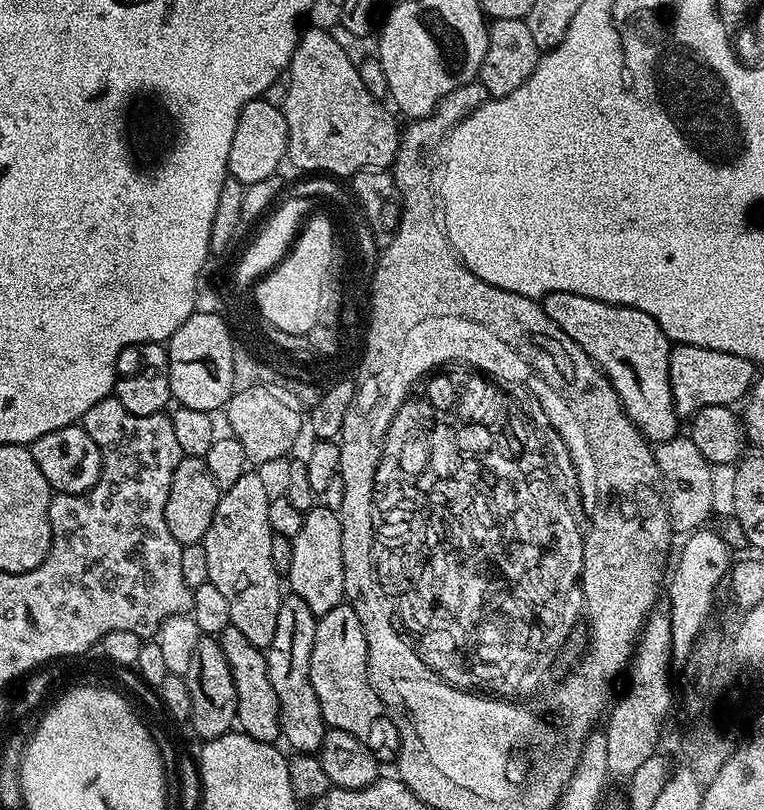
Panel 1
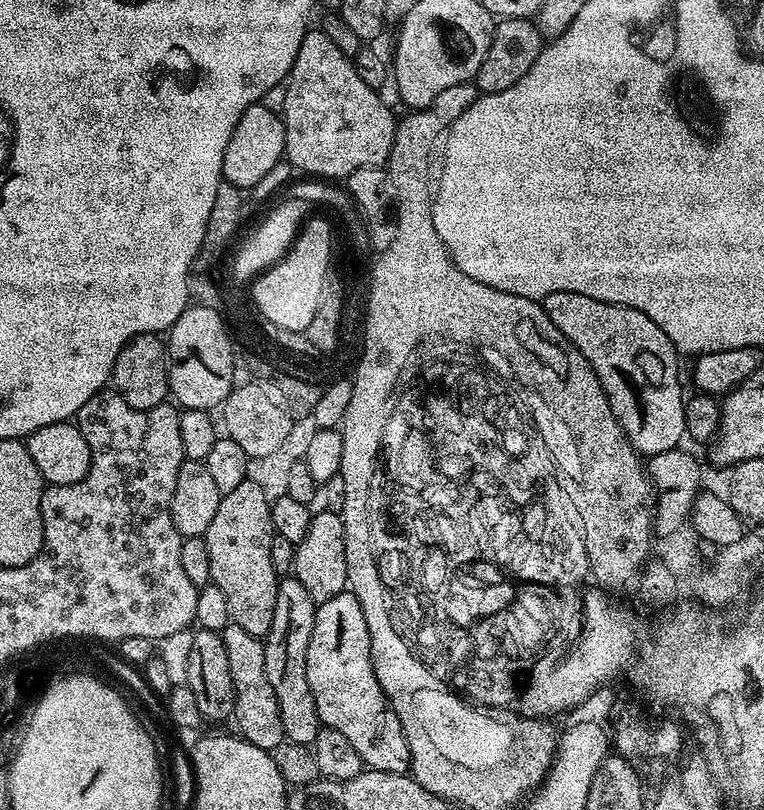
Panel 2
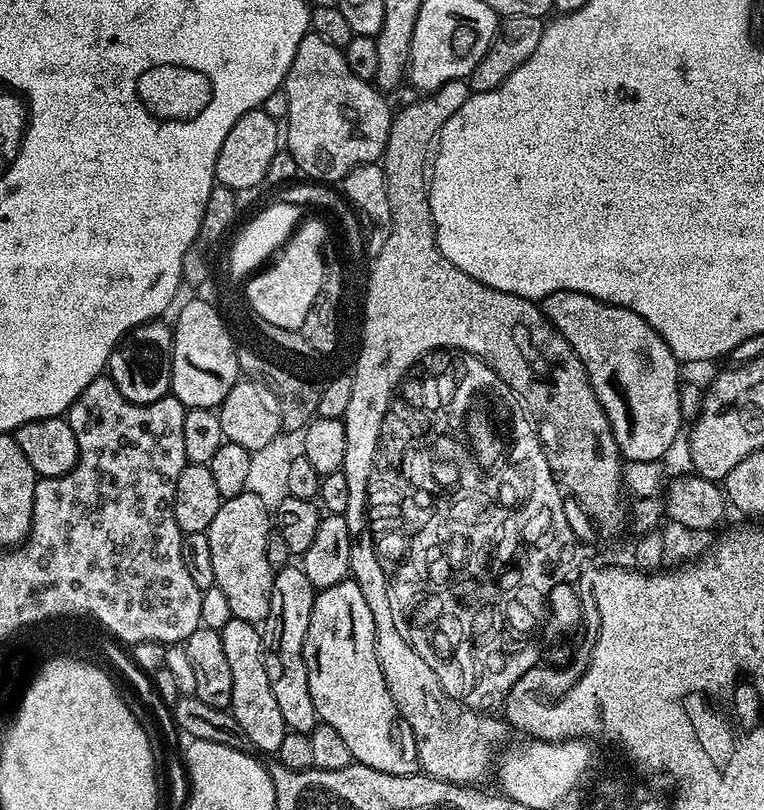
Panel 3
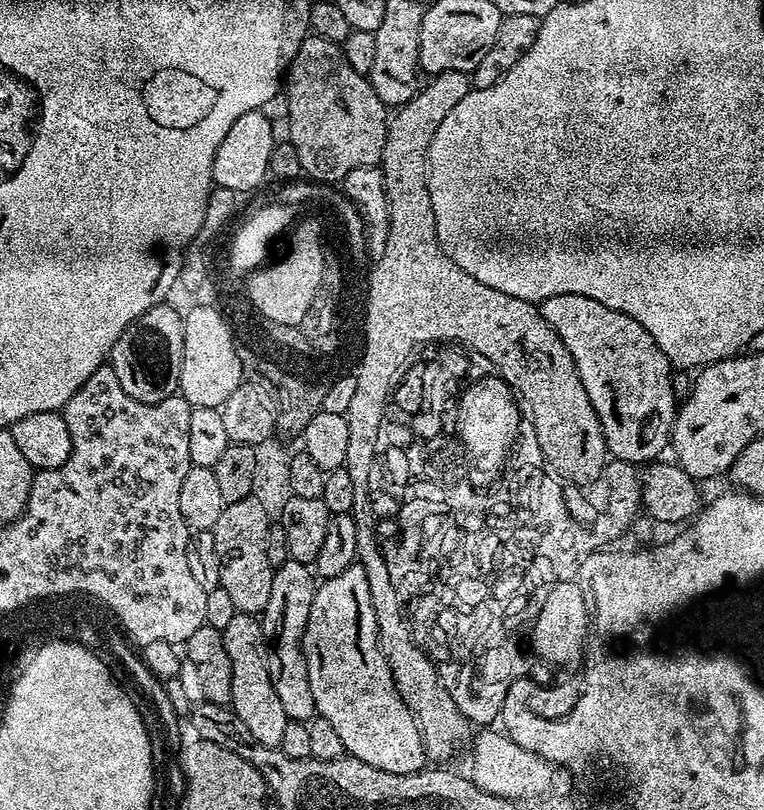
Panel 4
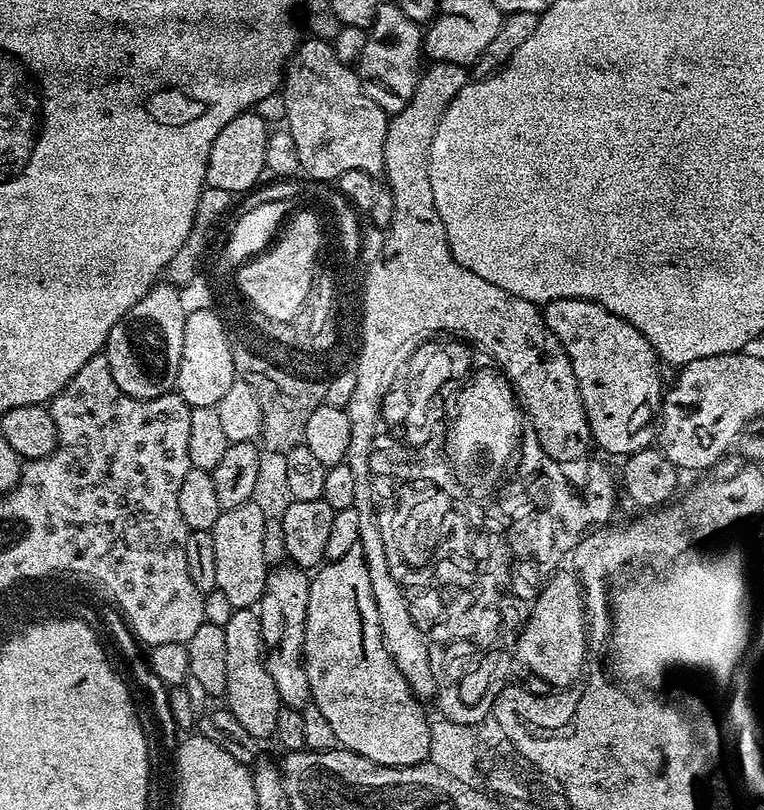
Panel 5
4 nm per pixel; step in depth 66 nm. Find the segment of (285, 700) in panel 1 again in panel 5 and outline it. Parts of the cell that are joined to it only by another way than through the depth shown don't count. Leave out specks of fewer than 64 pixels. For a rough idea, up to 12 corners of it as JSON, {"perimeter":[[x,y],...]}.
{"perimeter":[[275,565],[258,605],[285,708],[312,699],[304,665],[309,573]]}

